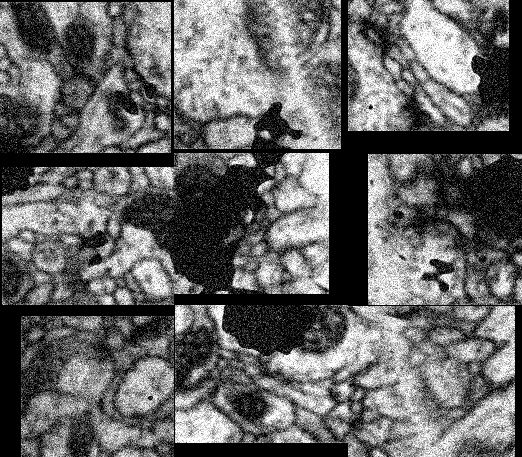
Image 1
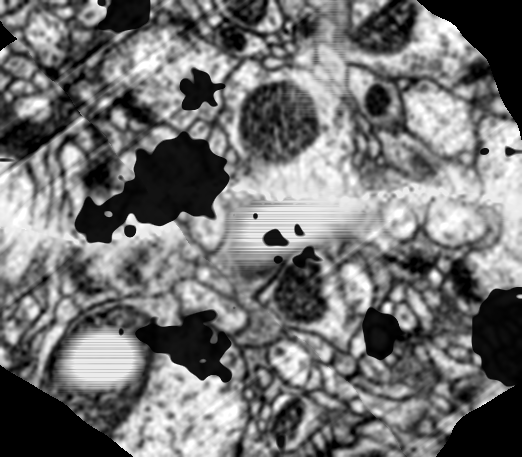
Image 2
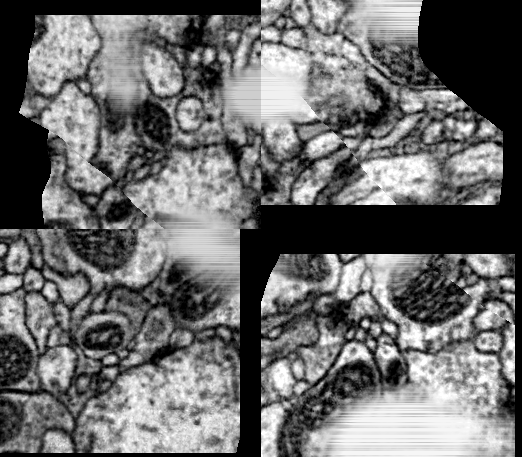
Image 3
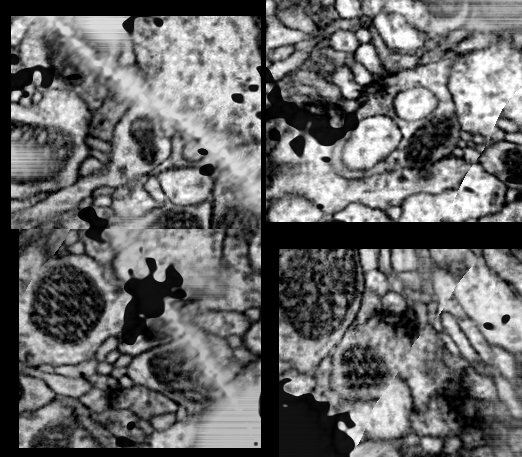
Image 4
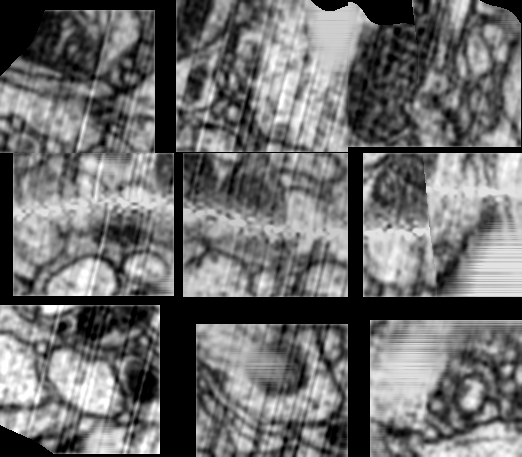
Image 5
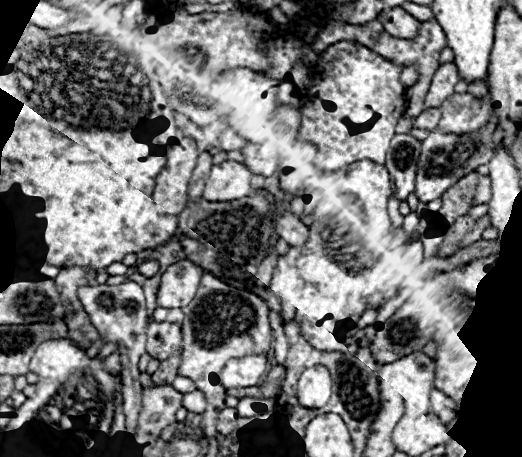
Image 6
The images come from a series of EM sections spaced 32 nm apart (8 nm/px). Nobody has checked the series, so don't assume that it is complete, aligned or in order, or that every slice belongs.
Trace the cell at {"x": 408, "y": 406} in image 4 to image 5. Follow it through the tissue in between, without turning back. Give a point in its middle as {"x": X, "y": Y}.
{"x": 394, "y": 260}

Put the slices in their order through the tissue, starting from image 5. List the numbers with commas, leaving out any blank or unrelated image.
5, 1, 6, 4, 2, 3

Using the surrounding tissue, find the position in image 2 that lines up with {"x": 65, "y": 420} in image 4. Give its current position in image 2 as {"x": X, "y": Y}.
{"x": 360, "y": 40}

